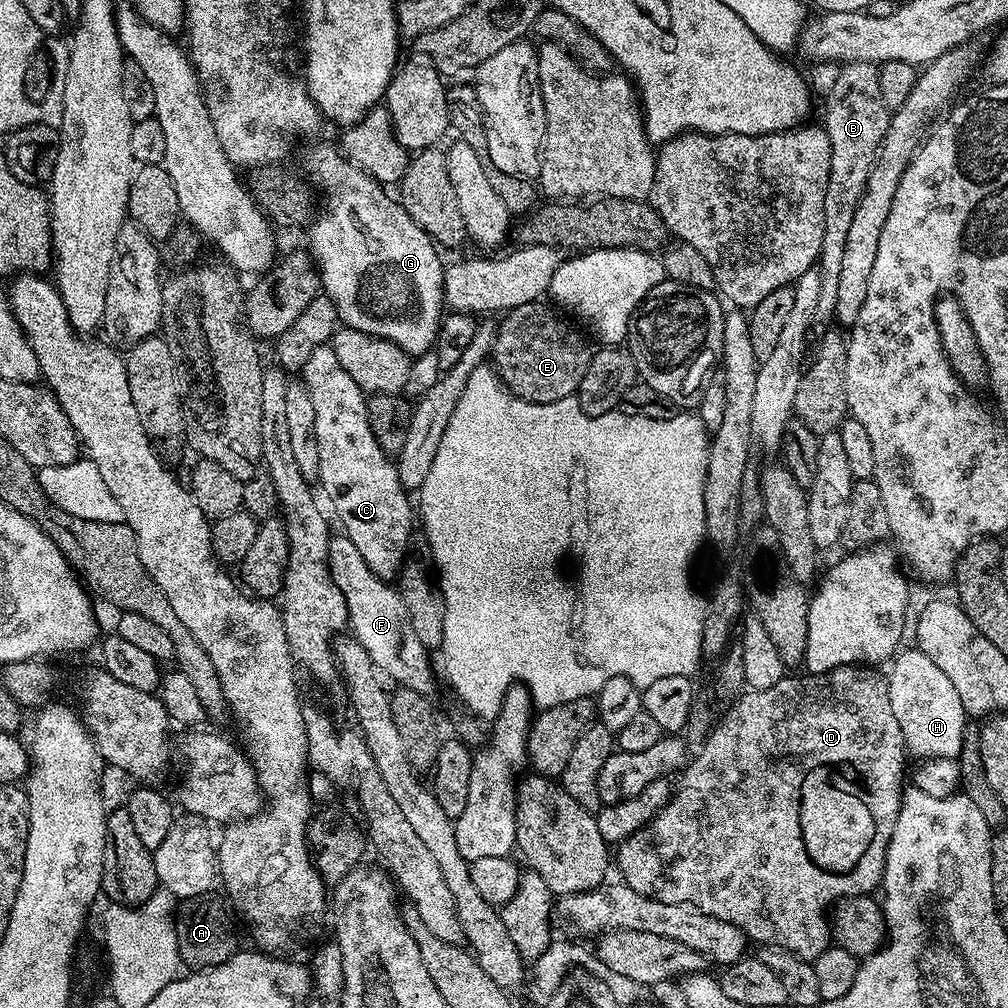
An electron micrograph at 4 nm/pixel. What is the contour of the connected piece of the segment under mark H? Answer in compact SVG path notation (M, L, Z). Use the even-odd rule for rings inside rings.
M919 650L901 651L891 661L892 673L886 679L890 690L890 707L894 710L894 718L898 718L898 726L902 730L904 747L916 758L934 756L959 757L966 731L966 713L962 706L962 698L958 698L958 690L954 690L954 682L926 658Z

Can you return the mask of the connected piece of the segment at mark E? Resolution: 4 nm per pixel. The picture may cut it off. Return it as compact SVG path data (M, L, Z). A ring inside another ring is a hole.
M544 302L511 309L503 320L490 360L508 391L519 400L545 404L573 395L579 389L592 361L593 349L566 321L559 320Z

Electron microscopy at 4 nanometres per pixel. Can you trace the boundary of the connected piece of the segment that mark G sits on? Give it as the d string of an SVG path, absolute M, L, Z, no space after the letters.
M320 144L317 148L310 149L304 156L304 172L303 175L306 177L307 183L313 189L319 190L321 188L324 191L324 209L321 212L319 209L318 215L306 228L306 233L308 232L308 245L306 245L306 248L316 262L323 295L328 296L336 307L339 323L345 328L353 328L362 334L370 334L380 340L394 342L396 348L400 348L413 358L419 358L423 352L431 353L436 342L436 336L440 333L440 321L446 315L446 305L444 303L445 265L440 264L439 254L441 255L441 253L438 251L436 241L429 238L426 230L422 230L422 226L418 226L418 222L414 222L414 218L410 218L410 214L406 214L406 210L400 204L399 199L393 193L391 196L388 193L391 191L385 185L379 184L373 176L366 174L358 165L353 164L339 147L333 146L331 148L328 144Z

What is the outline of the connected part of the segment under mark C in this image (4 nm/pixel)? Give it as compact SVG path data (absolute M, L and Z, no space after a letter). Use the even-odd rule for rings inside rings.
M331 343L318 346L306 358L302 366L302 383L308 389L310 402L314 402L314 434L318 438L318 470L319 487L324 487L336 516L340 519L343 535L358 546L358 554L370 566L370 570L378 578L389 582L395 581L401 568L409 559L408 543L412 540L412 516L414 520L414 504L408 501L409 493L398 478L398 470L390 459L389 453L378 446L378 438L374 438L374 430L368 417L368 396L342 370L338 357L335 356Z

